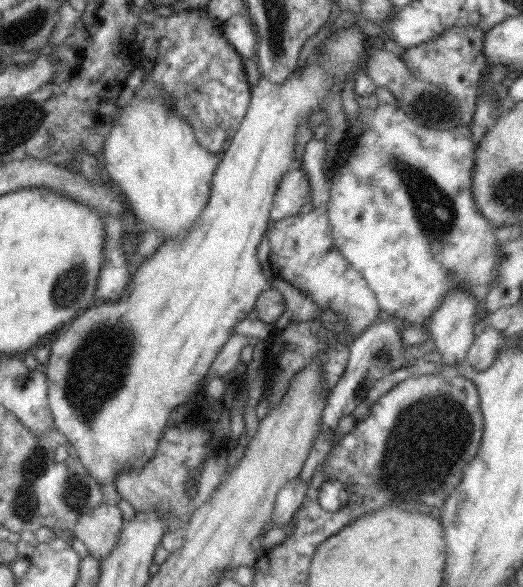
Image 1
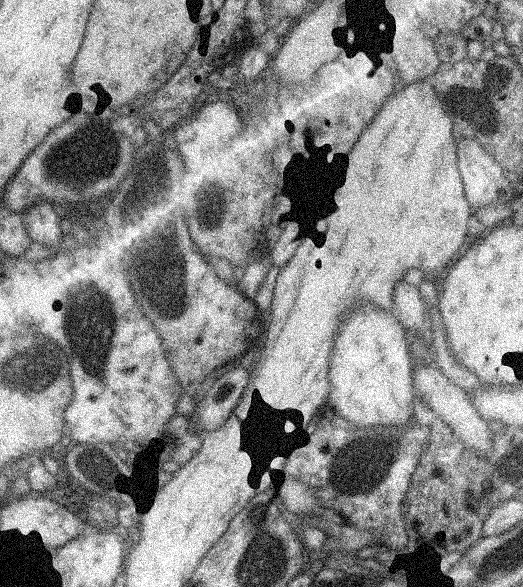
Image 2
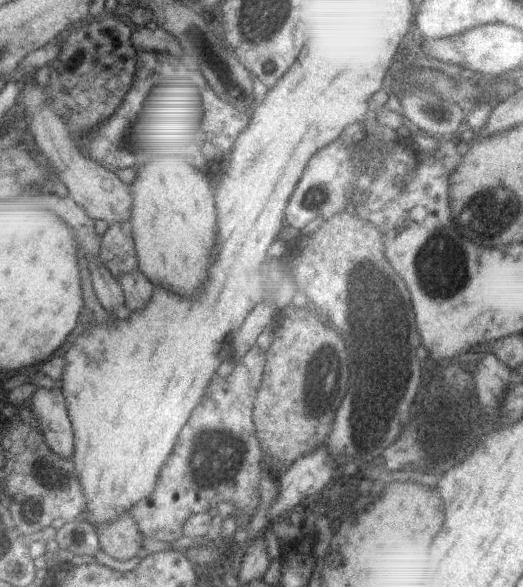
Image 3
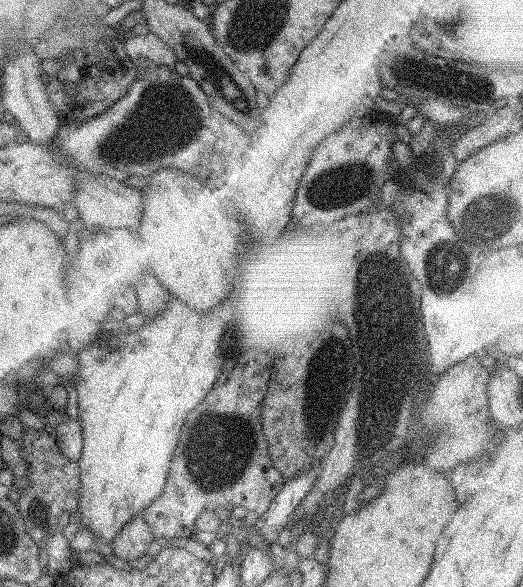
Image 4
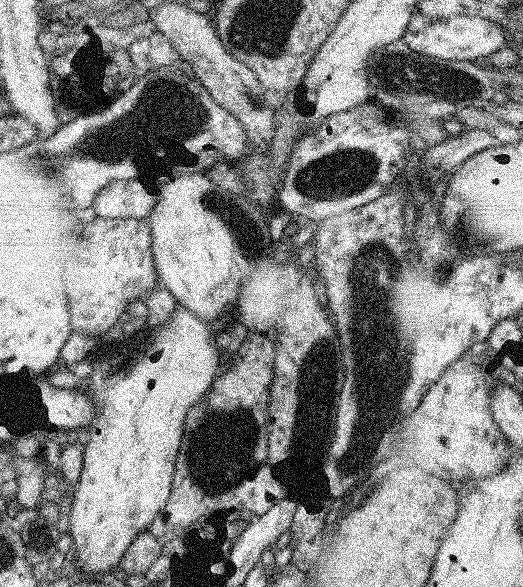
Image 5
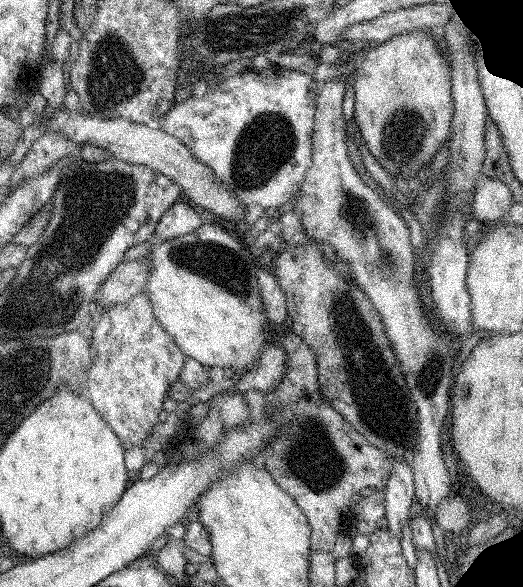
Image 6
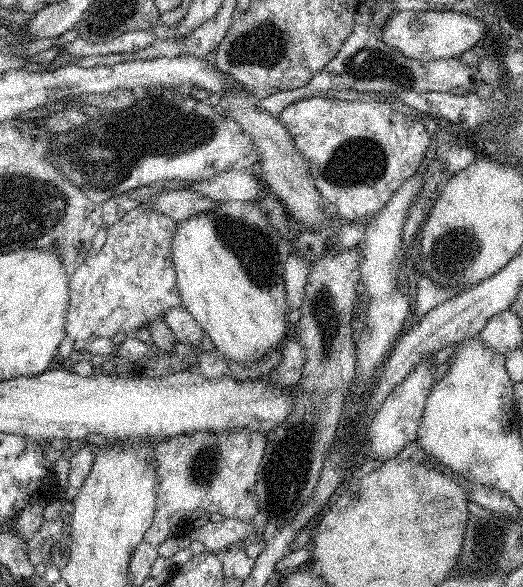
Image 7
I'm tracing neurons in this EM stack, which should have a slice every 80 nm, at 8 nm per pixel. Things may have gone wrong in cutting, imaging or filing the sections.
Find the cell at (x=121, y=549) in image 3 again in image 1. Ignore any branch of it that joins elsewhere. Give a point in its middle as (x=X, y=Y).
(x=100, y=530)

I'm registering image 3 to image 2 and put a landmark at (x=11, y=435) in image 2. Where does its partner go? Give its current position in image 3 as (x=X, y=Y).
(x=520, y=140)

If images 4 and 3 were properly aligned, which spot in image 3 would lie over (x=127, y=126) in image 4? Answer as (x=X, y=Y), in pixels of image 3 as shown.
(x=132, y=122)

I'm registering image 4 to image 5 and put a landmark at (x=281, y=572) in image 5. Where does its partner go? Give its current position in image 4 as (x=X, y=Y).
(x=277, y=571)

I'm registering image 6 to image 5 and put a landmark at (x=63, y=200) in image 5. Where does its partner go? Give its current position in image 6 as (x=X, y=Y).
(x=54, y=329)

